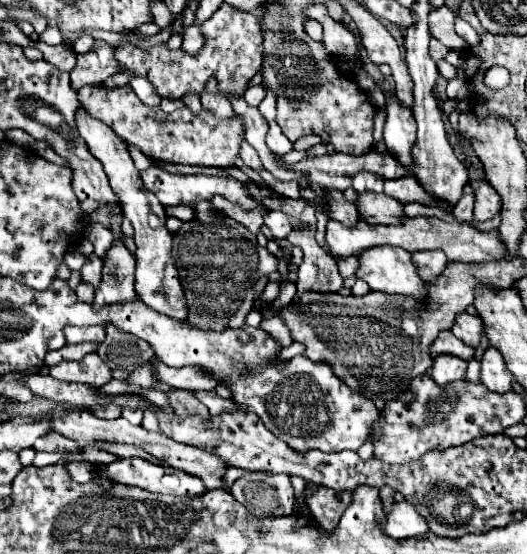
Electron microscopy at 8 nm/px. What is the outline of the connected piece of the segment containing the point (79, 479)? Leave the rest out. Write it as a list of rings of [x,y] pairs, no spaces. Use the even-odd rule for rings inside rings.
[[[88,462],[67,463],[65,468],[70,477],[77,483],[86,483],[92,479],[94,466]]]

